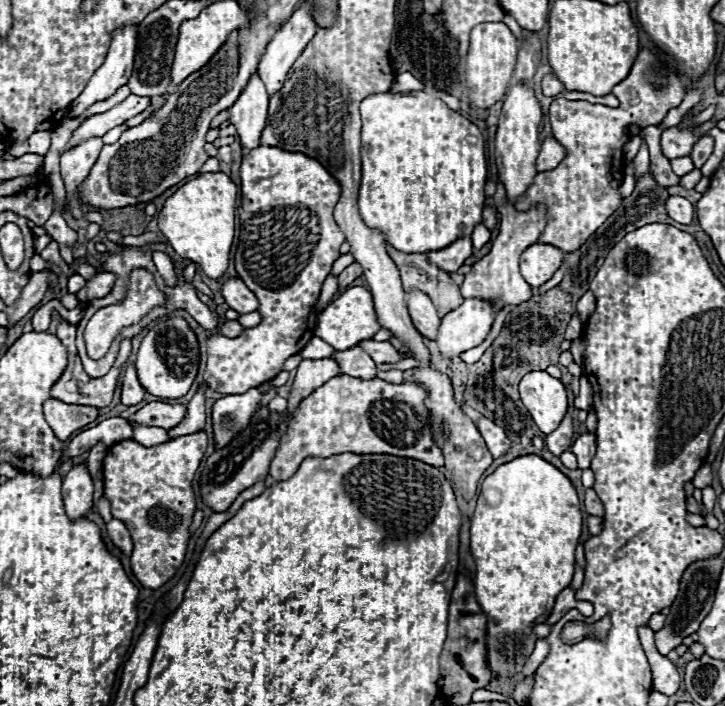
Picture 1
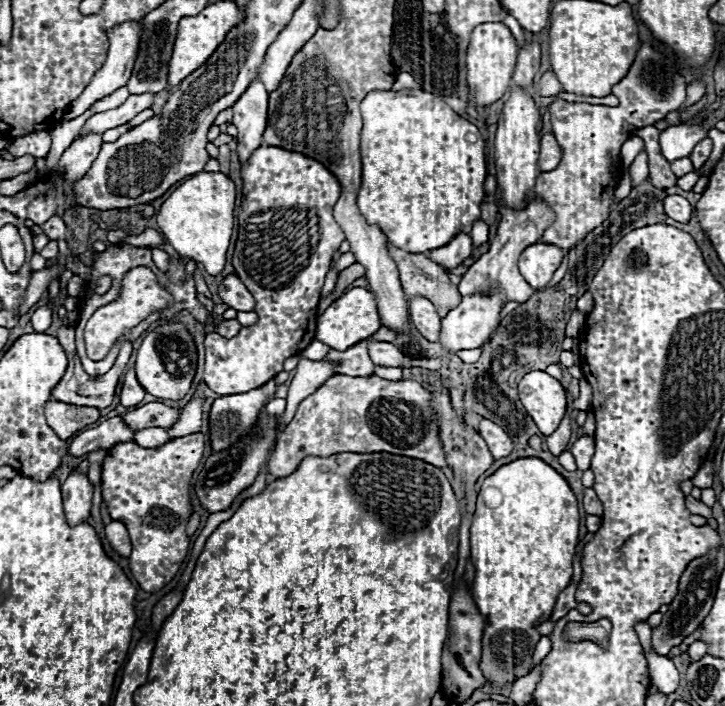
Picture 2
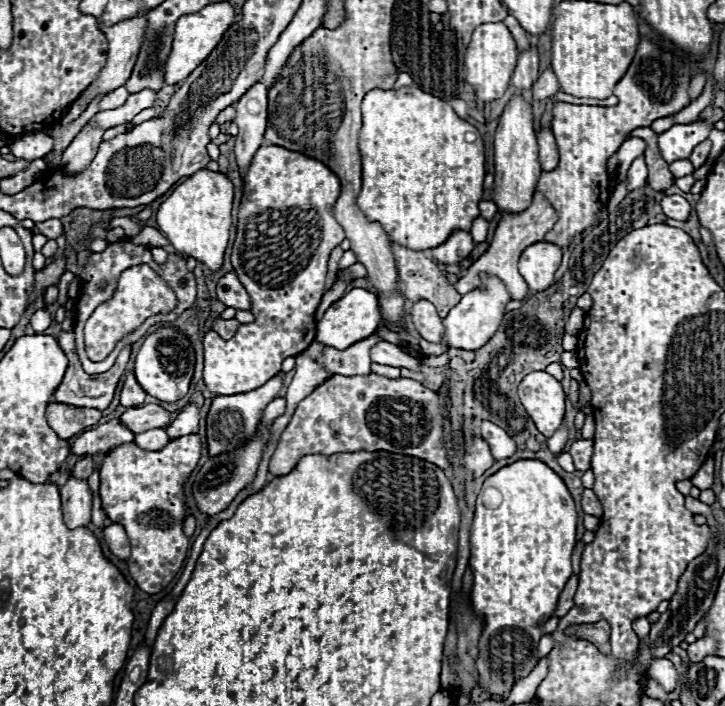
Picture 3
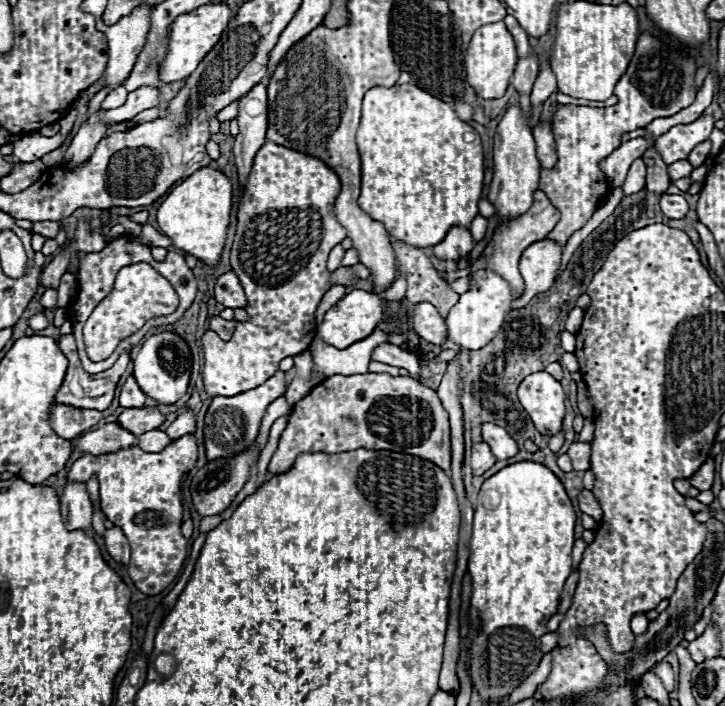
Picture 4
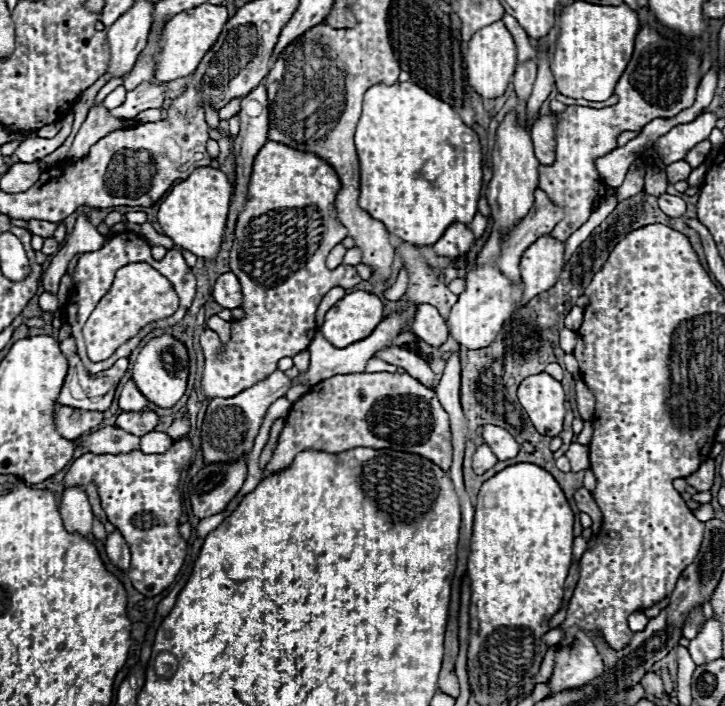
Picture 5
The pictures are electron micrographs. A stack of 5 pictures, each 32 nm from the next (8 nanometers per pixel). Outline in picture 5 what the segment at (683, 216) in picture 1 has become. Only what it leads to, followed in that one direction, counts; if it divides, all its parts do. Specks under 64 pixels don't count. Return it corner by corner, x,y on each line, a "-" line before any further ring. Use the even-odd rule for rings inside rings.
662,194
658,198
658,206
670,218
678,218
686,212
686,202
680,196
672,196
672,194

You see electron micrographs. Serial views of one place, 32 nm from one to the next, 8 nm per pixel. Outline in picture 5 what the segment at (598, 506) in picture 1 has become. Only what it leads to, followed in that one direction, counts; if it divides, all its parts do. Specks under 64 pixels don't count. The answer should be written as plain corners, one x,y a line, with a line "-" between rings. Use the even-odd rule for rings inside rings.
578,488
574,492
574,500
576,500
576,506
580,512
586,512
590,518
592,518
592,532
598,534
600,532
600,526
602,526
602,512
598,508
598,504
594,502
592,498
592,492
588,492
586,488

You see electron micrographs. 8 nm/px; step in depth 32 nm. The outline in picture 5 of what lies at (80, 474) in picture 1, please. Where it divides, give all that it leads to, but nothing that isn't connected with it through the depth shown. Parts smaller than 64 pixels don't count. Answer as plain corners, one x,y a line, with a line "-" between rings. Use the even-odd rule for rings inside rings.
80,486
66,488
60,502
60,514
64,520
64,528
72,534
80,534
88,538
92,534
92,508
88,504
88,496

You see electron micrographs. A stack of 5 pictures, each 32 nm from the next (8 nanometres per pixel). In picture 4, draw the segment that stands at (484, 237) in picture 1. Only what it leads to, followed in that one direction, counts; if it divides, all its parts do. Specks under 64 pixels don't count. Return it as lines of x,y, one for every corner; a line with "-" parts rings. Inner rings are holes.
478,214
478,216
472,220
472,224
470,224
470,232
472,232
472,236
474,236
476,240
482,240
484,234
486,234
486,218

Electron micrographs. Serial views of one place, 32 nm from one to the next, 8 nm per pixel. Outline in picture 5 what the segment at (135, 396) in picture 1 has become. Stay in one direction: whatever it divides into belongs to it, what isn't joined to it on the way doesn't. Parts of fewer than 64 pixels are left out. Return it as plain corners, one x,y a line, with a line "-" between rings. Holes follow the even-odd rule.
132,380
124,386
124,390
120,394
120,410
122,412
146,412
148,410
148,402
144,400
144,396
140,396
140,392
132,384

